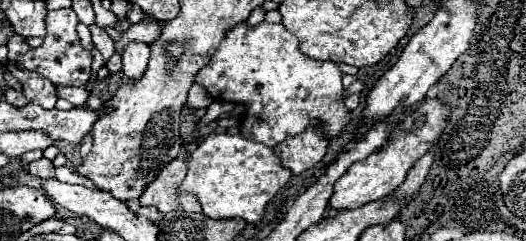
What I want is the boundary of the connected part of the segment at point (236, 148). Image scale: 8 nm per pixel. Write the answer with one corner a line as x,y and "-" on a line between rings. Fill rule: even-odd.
212,133
190,155
188,173
180,189
194,193
202,203
204,215
212,219
242,217
244,221
252,223
262,219
266,203
288,185
290,177
290,169
280,165
280,157
274,149
250,141
240,133

